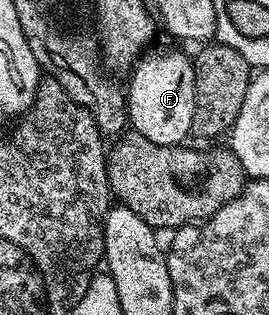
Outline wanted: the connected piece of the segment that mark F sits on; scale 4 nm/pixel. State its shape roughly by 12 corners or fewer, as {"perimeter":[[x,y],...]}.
{"perimeter":[[151,52],[126,83],[128,123],[184,144],[196,105],[193,57]]}

